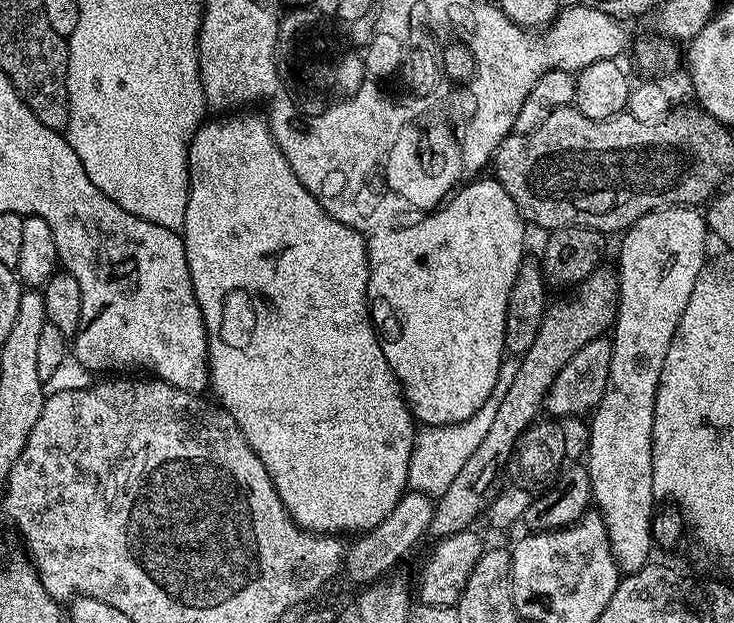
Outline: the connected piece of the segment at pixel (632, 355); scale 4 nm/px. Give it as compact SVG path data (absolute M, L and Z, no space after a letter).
M692 206L654 210L631 224L620 244L620 295L616 323L610 332L612 353L606 390L588 424L586 467L592 499L604 517L612 556L624 574L637 572L653 559L652 507L658 504L652 477L654 402L674 330L678 330L694 282L698 282L706 263L708 221L696 212Z

